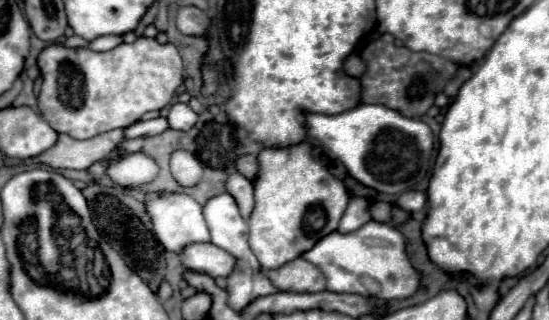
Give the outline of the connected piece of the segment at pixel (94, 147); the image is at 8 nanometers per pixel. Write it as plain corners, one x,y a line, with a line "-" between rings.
123,128
105,132
95,138
87,138
87,140
77,140
67,134
59,134
59,140
51,150
25,162
45,162
53,168
85,170
91,164
107,158
121,144
121,140
125,140

